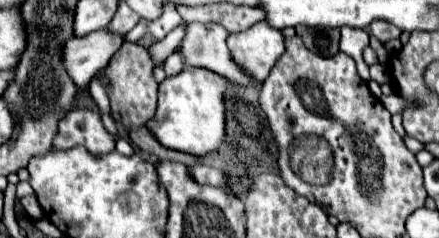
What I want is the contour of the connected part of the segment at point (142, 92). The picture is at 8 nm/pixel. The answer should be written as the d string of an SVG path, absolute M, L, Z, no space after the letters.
M124 43L120 51L110 59L110 65L104 75L104 85L112 103L112 117L120 121L126 129L144 125L156 111L156 93L158 83L154 79L154 63L148 51L138 43Z

